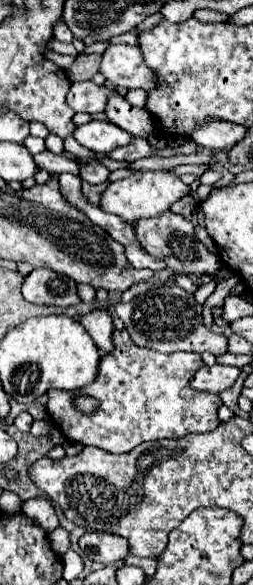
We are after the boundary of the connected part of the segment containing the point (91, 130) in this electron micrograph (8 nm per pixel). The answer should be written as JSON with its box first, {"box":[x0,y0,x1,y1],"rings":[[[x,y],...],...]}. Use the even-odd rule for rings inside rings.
{"box":[73,121,133,153],"rings":[[[89,121],[85,125],[79,125],[73,133],[73,137],[77,139],[77,143],[81,143],[83,147],[95,151],[95,153],[109,153],[115,147],[121,145],[129,145],[133,141],[131,133],[121,131],[121,127],[109,123],[109,121]]]}

